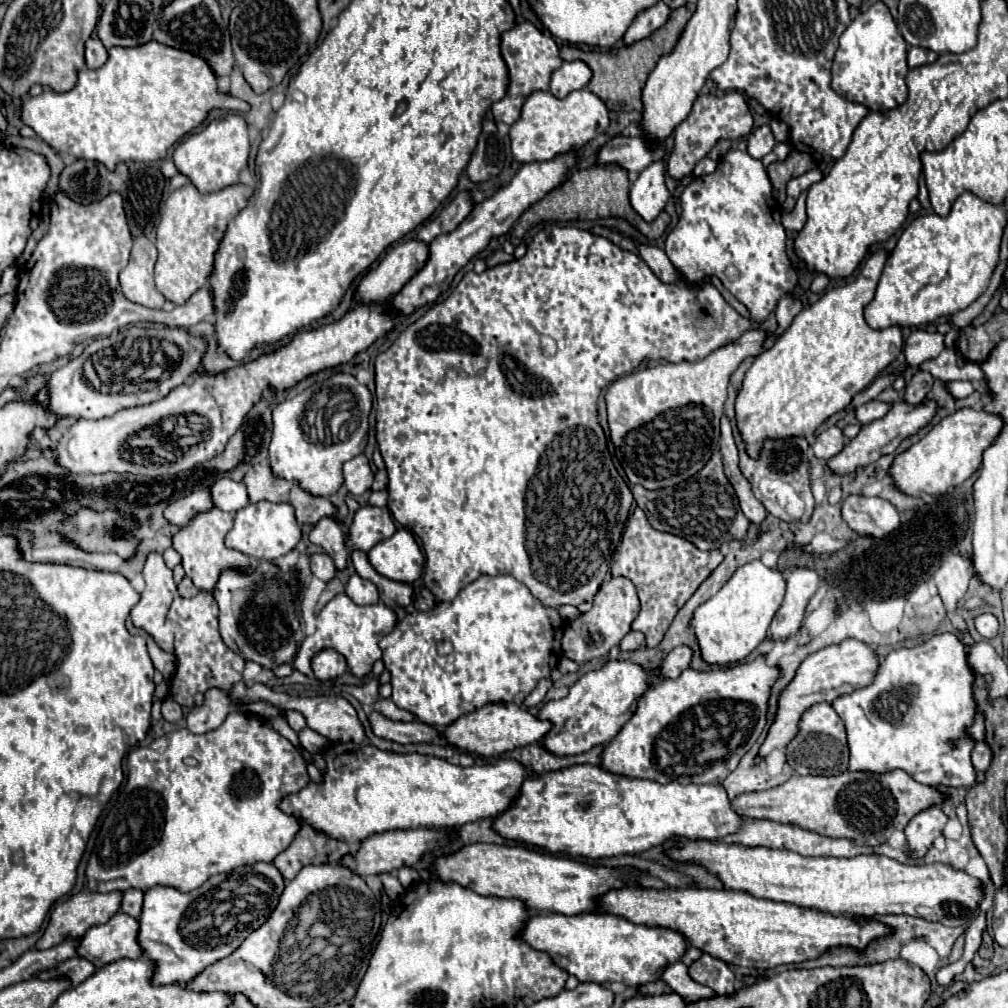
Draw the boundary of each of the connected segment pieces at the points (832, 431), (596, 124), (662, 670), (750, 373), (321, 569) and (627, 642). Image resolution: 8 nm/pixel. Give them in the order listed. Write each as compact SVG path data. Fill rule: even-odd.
M836 425L820 433L812 445L812 451L818 459L830 459L838 455L842 449L844 449L844 435L842 435L842 429L838 429Z
M588 89L572 91L566 99L556 99L550 93L536 91L524 103L524 113L510 127L512 155L520 163L550 161L558 155L572 153L594 141L598 135L606 133L610 125L606 103Z
M684 645L676 647L664 657L662 665L658 667L658 675L662 679L676 679L684 669L688 669L690 659L692 659L692 651L688 647Z
M876 251L866 265L862 267L858 279L850 285L834 287L832 291L824 293L824 297L814 303L812 307L802 309L792 325L784 331L784 335L764 353L756 357L752 367L746 371L742 381L742 389L736 397L736 427L744 441L746 453L752 459L760 457L764 441L768 439L788 439L788 437L810 437L830 415L844 409L856 393L868 387L874 377L884 371L902 351L902 329L888 327L882 331L874 331L864 321L864 307L872 301L882 267L886 261L884 251Z
M312 555L312 573L328 583L336 577L336 565L328 555Z
M630 631L620 643L622 651L636 651L640 645L644 645L644 635L638 631Z

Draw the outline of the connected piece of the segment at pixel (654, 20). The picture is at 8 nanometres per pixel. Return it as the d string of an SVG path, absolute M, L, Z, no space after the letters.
M658 1L654 7L638 13L638 17L634 19L634 23L628 27L626 35L624 35L624 45L630 47L632 43L646 39L648 35L652 35L652 31L660 29L670 17L670 7L664 5L662 1Z

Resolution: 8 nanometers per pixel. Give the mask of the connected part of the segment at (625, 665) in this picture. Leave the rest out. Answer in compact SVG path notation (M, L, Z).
M610 661L602 669L580 677L566 697L542 705L538 719L552 723L552 729L540 741L542 747L552 755L564 757L590 751L592 747L614 739L620 727L632 717L640 695L648 689L646 677L646 671L630 661Z

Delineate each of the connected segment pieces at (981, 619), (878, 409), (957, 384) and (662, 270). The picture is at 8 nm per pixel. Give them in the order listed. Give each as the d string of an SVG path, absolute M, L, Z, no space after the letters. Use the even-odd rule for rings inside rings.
M982 613L982 615L976 615L974 617L974 625L976 625L976 631L986 637L986 639L992 639L998 635L1000 631L1000 623L998 619L992 615L992 613Z
M872 399L872 401L868 401L868 403L864 403L864 405L860 405L856 409L856 417L858 417L858 421L862 425L866 425L866 423L870 423L874 419L882 419L888 413L888 409L890 409L890 403Z
M948 381L946 387L948 387L948 391L950 391L950 395L952 395L954 399L968 397L968 395L974 391L974 387L972 387L970 381Z
M642 245L642 247L638 247L638 251L640 251L642 259L646 261L646 265L652 269L652 273L654 273L660 281L672 285L672 283L676 283L676 281L680 279L676 267L670 263L668 255L666 255L662 249Z

